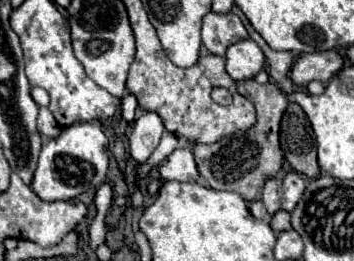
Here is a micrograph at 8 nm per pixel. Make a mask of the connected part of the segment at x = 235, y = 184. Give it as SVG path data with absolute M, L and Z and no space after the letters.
M245 79L235 83L237 83L237 91L241 95L247 95L253 101L257 109L257 123L247 131L223 137L213 145L195 143L191 151L195 155L199 173L209 181L213 189L235 191L245 201L257 201L261 199L261 189L265 181L273 179L283 169L283 151L279 145L279 123L289 101L287 95L275 83L259 85L255 79Z

